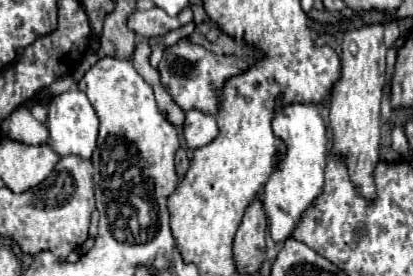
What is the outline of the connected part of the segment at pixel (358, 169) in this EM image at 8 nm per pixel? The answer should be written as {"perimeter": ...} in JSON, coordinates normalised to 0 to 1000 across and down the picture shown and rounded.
{"perimeter":[[[889,91],[838,112],[828,145],[826,279],[801,337],[797,446],[806,460],[806,540],[835,562],[845,634],[889,721],[908,714],[903,612],[920,583],[923,322],[932,308],[932,163],[927,98]]]}

